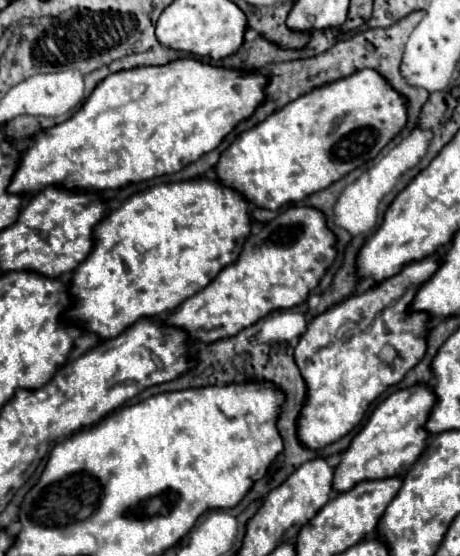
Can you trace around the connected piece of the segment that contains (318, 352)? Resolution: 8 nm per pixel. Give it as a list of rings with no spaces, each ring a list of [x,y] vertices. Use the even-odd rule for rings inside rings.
[[[439,254],[429,256],[421,262],[411,262],[393,278],[369,288],[361,296],[351,296],[341,304],[335,304],[325,314],[309,322],[305,334],[301,336],[295,348],[295,364],[299,366],[307,386],[307,398],[297,418],[297,438],[305,448],[321,450],[327,444],[349,434],[361,422],[369,404],[389,386],[403,380],[403,376],[423,358],[425,338],[419,338],[419,334],[425,330],[429,318],[423,312],[407,314],[407,306],[411,304],[419,284],[427,282],[435,274],[437,266],[439,266]]]

